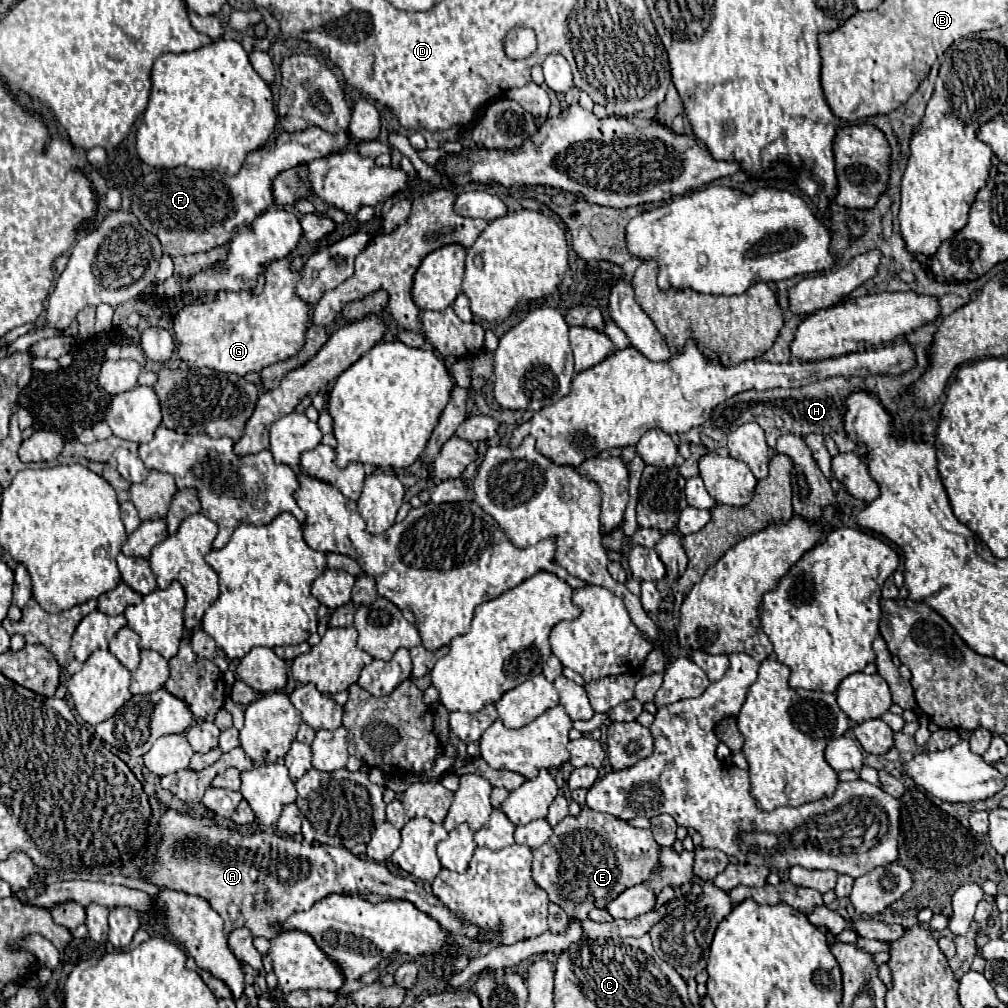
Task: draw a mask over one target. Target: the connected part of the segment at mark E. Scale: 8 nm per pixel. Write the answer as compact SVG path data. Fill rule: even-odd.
M583 808L579 816L563 818L553 828L553 836L533 850L533 880L549 894L549 900L559 904L569 916L585 920L593 908L605 908L623 890L647 882L651 872L659 868L659 850L661 846L655 842L651 830L633 828L621 818Z

